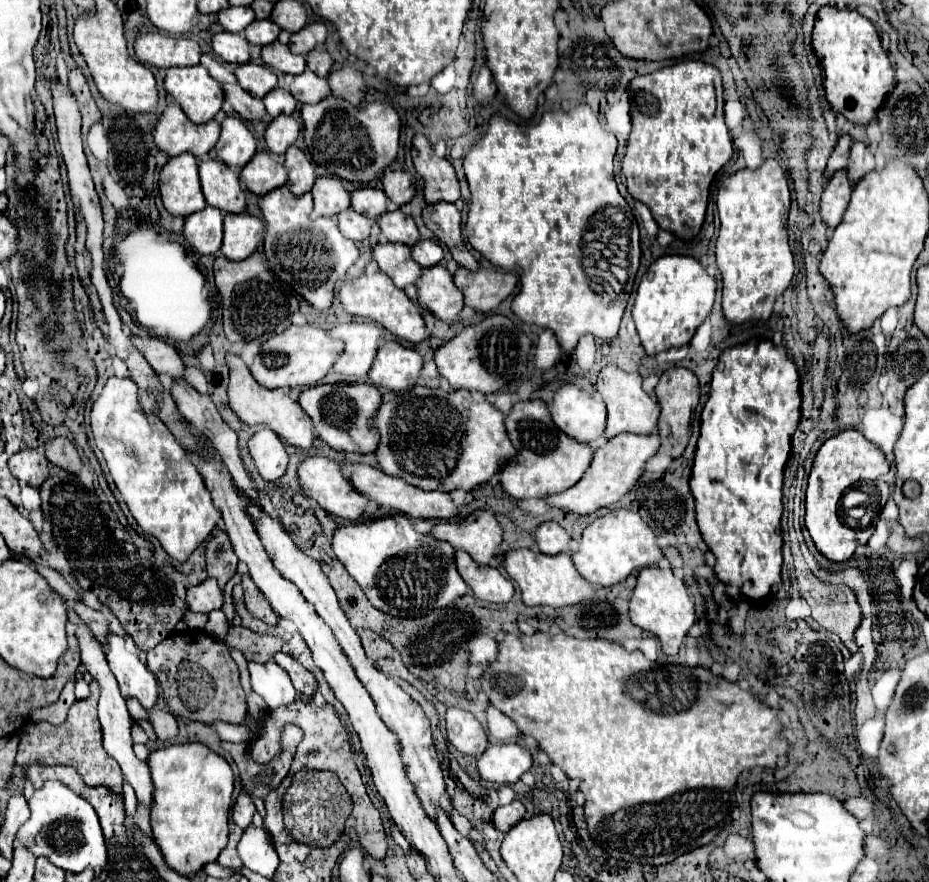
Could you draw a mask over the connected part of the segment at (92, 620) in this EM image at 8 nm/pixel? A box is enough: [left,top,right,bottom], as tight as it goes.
[72,604,110,646]

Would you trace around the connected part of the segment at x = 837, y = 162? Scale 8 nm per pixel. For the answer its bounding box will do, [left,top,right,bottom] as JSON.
[826,136,852,178]

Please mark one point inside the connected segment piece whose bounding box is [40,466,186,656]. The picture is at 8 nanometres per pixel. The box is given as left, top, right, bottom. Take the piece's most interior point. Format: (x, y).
(140, 596)

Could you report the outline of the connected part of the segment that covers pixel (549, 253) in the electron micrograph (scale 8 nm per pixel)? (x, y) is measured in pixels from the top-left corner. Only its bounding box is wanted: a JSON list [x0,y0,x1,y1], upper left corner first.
[464,104,640,350]

